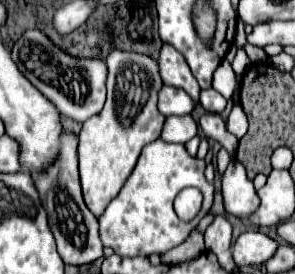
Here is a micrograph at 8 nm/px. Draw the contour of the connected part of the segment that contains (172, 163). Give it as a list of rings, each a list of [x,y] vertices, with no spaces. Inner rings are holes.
[[[158,138],[142,148],[134,172],[126,180],[120,194],[106,206],[104,214],[100,216],[100,240],[104,246],[110,246],[114,254],[124,258],[164,254],[166,250],[184,242],[192,228],[208,214],[212,206],[212,194],[214,188],[204,178],[204,160],[192,158],[184,144],[170,144]],[[186,186],[194,186],[204,194],[202,210],[190,222],[182,222],[172,206],[178,192]]]

